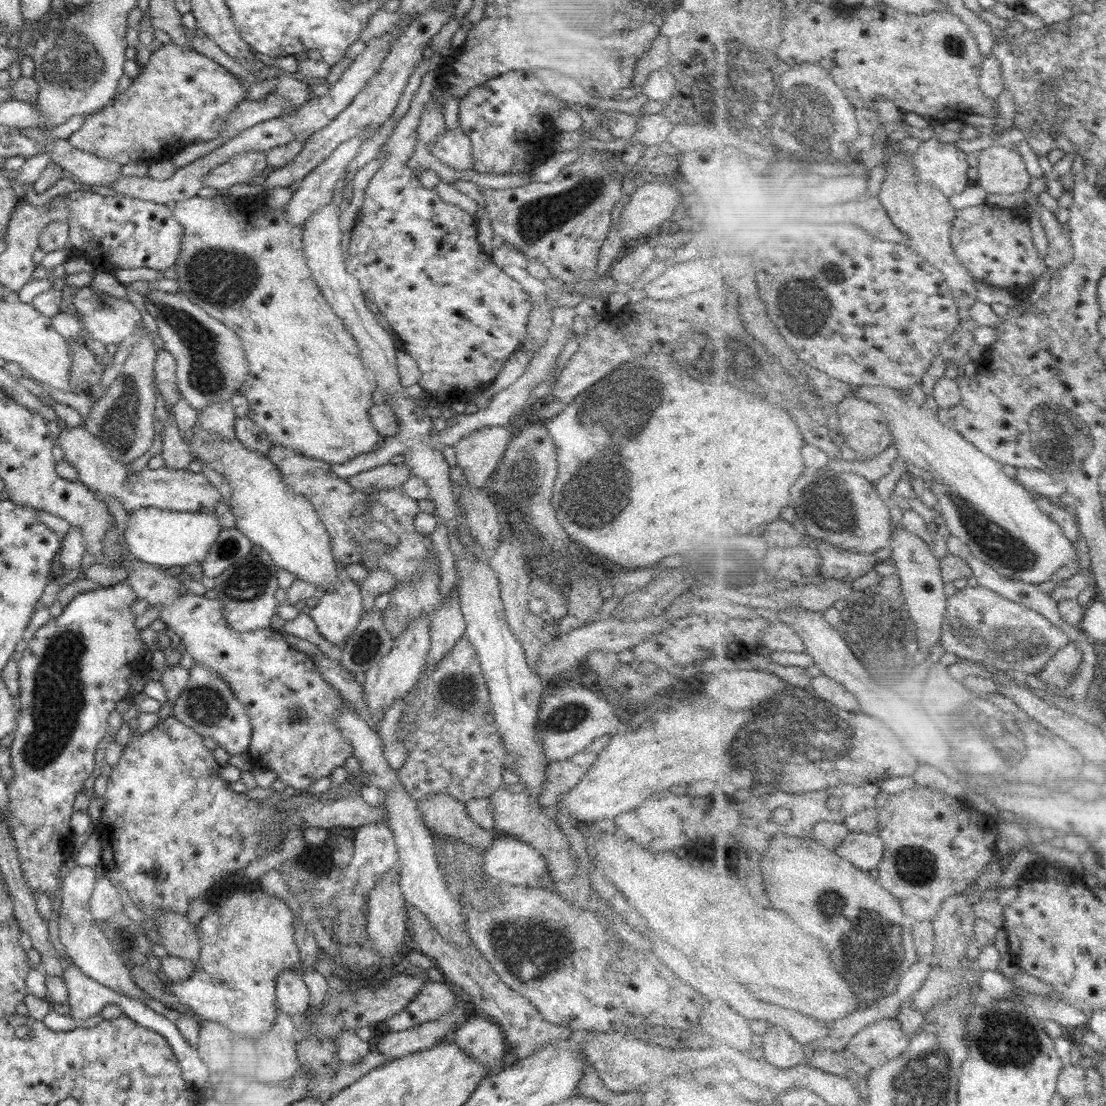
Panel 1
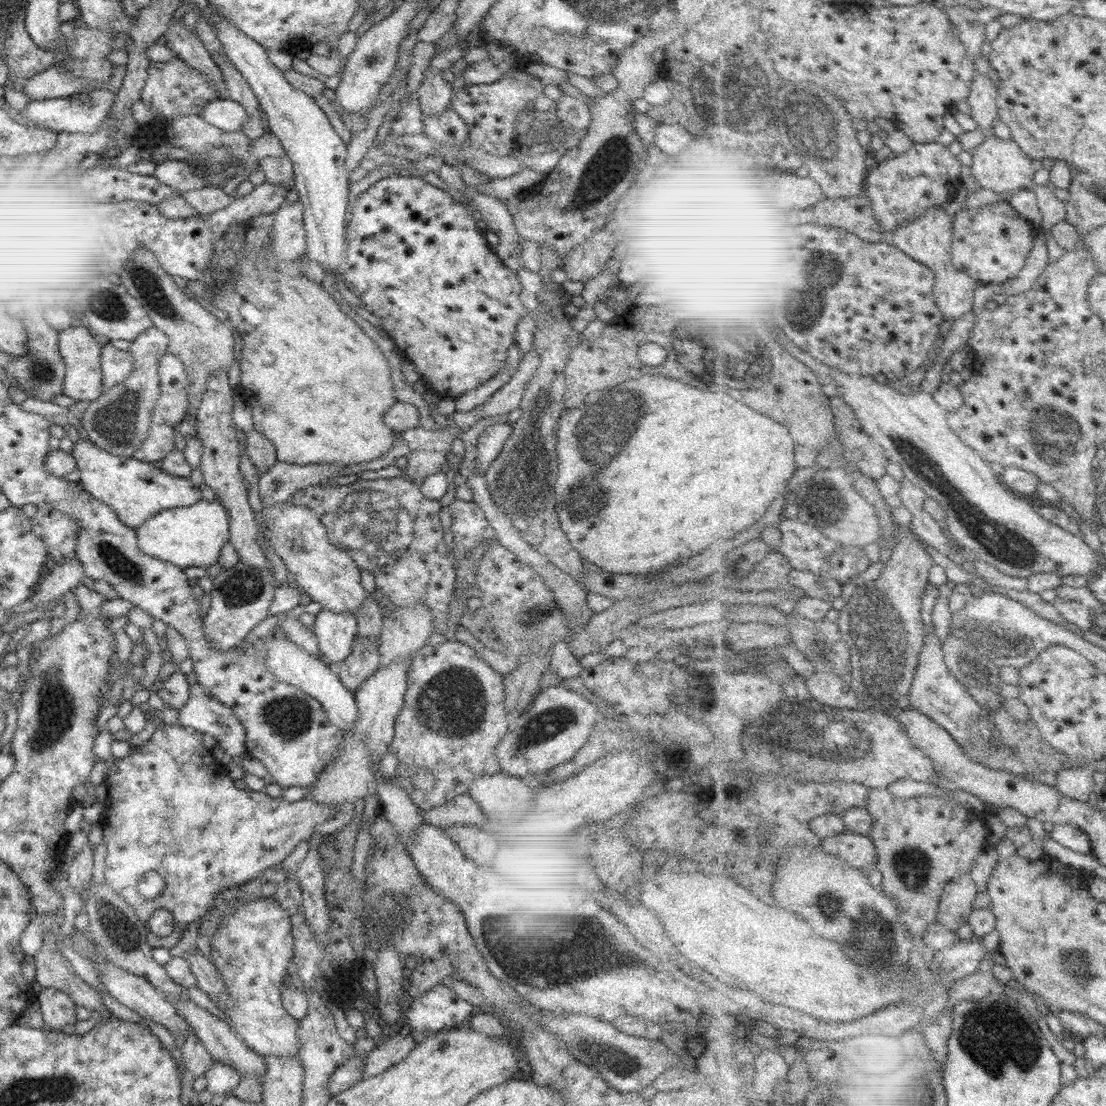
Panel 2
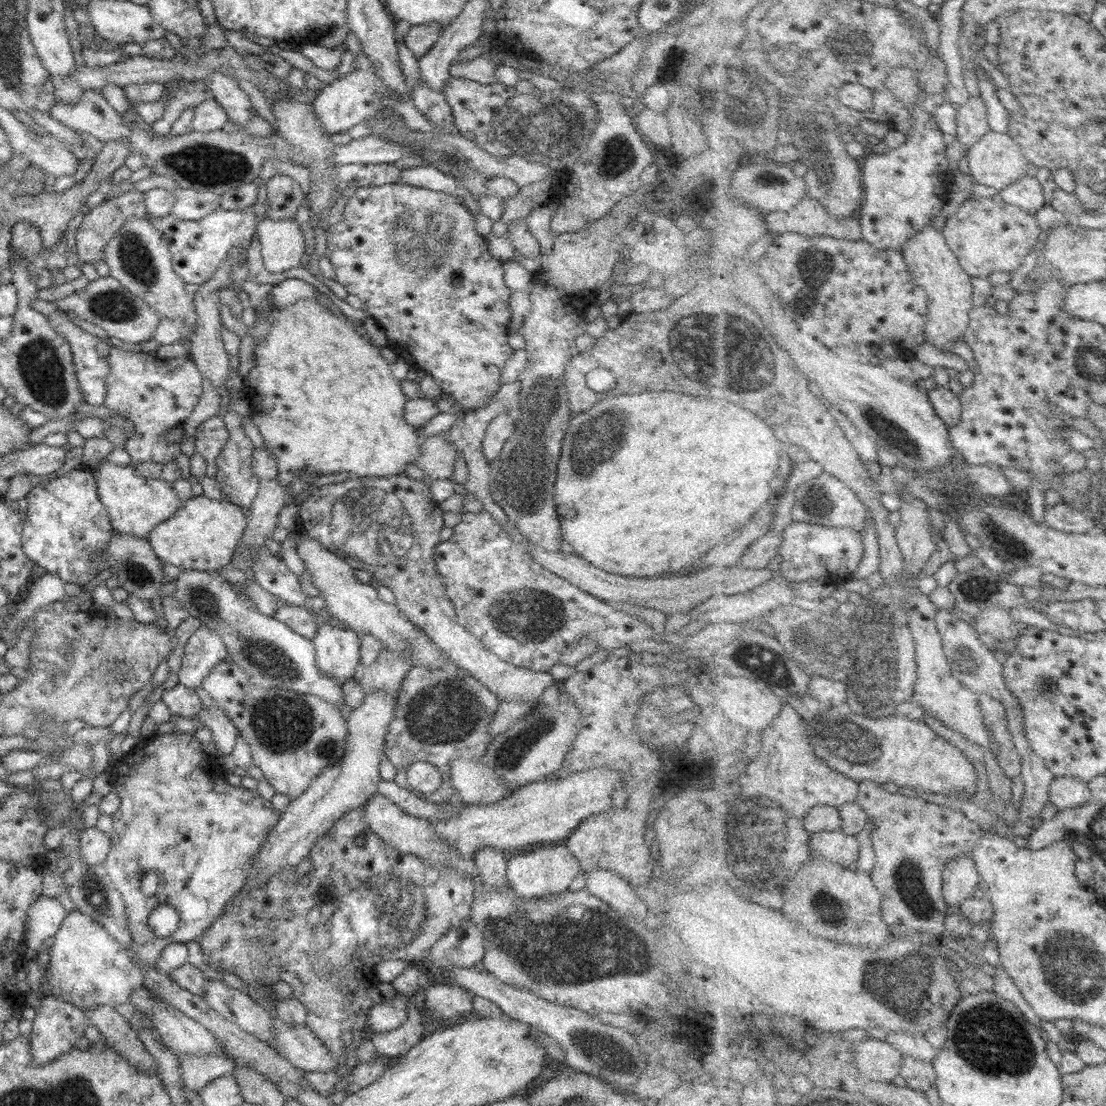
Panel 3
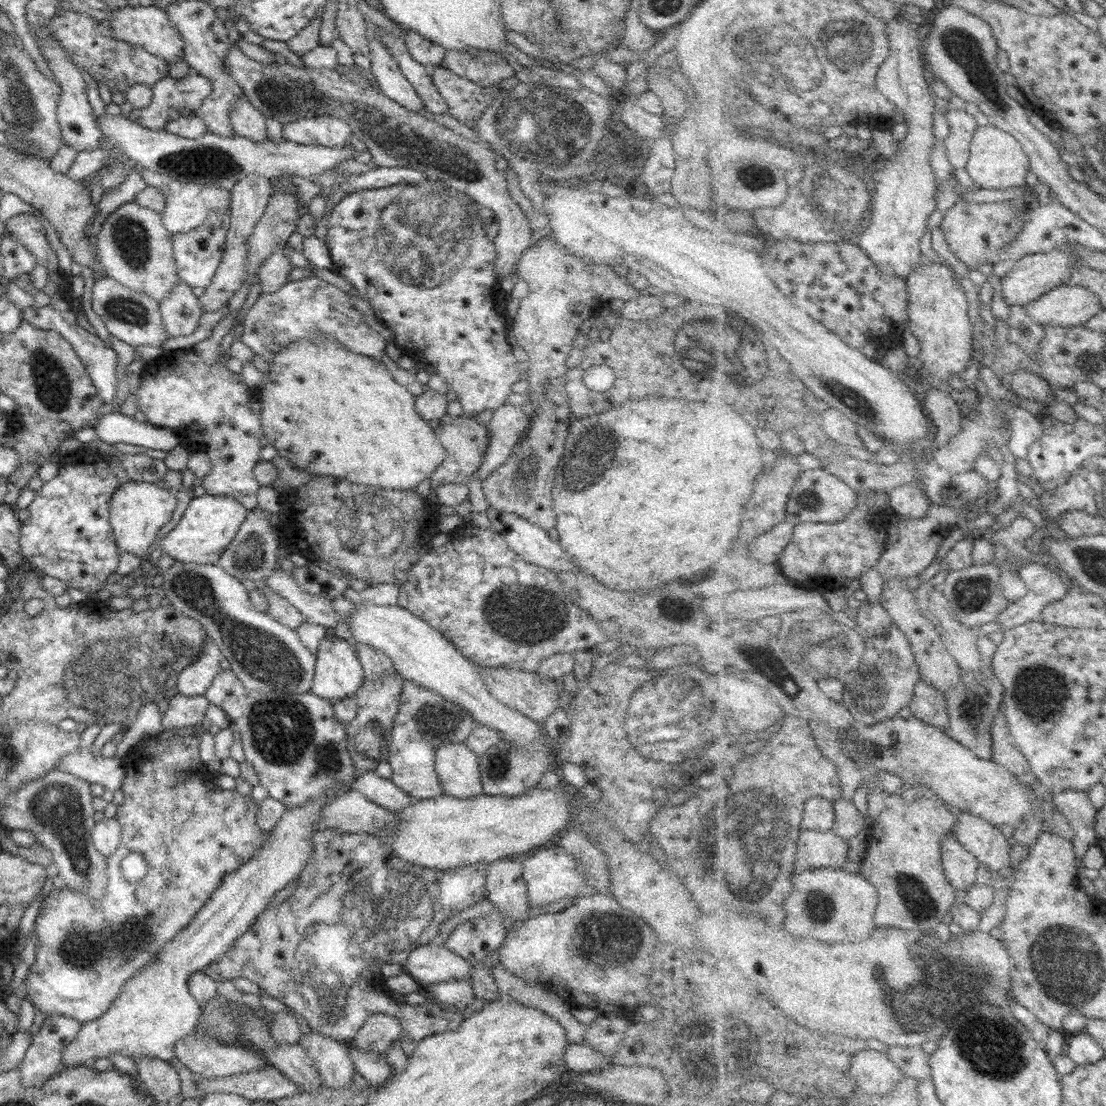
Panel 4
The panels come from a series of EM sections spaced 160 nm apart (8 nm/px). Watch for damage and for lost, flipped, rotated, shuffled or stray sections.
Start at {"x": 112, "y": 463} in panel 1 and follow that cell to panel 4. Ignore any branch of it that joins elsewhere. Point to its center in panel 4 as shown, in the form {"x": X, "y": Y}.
{"x": 137, "y": 510}

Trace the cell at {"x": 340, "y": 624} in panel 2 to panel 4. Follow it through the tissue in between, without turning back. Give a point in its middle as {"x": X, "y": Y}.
{"x": 339, "y": 675}

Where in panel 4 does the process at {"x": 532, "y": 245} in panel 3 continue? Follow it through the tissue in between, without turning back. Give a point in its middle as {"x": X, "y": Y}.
{"x": 397, "y": 138}

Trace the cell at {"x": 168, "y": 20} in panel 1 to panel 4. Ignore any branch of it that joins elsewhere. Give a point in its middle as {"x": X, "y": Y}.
{"x": 247, "y": 122}

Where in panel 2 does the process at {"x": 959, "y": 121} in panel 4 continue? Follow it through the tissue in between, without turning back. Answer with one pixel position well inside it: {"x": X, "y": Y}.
{"x": 984, "y": 99}

